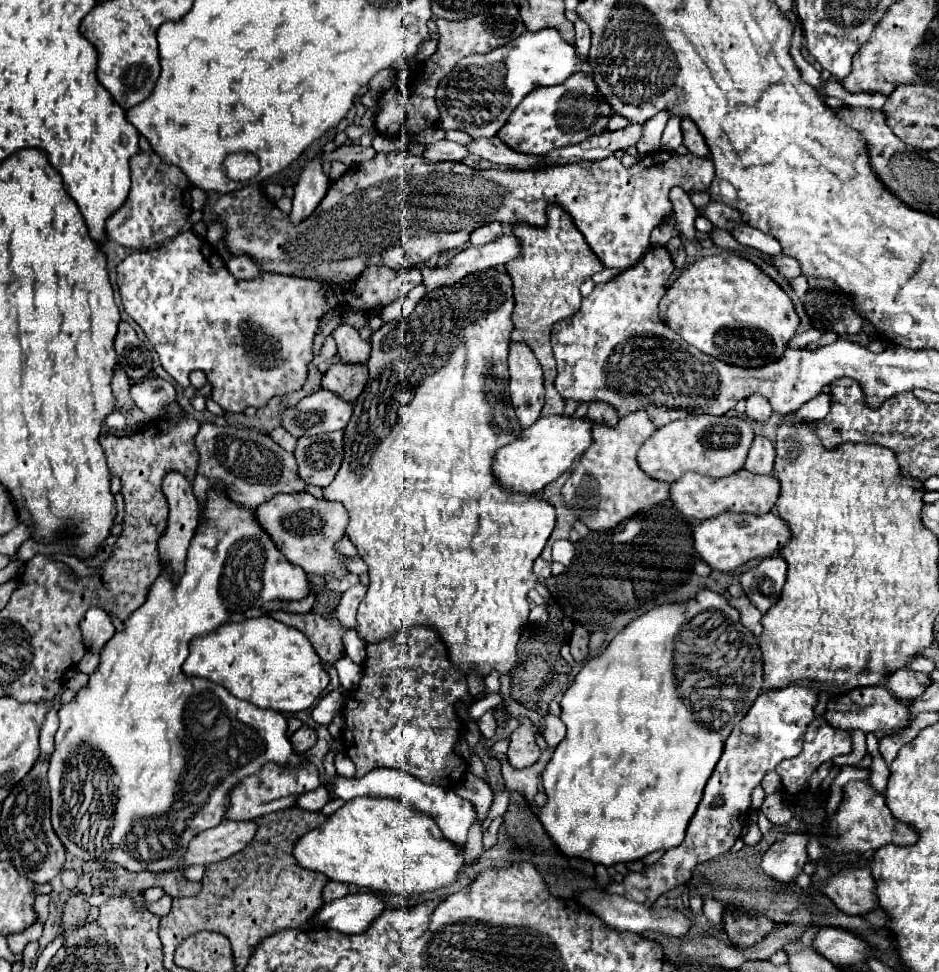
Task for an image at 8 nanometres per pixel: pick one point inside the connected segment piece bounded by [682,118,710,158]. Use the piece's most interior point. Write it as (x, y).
(693, 141)

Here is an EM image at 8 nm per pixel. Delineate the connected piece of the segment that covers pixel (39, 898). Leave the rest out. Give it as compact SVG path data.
M40 894L36 896L34 903L34 911L36 913L36 921L44 923L49 916L49 901L50 897L48 894Z

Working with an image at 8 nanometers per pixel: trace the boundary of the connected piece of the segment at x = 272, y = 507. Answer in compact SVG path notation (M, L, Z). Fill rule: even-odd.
M298 492L294 496L276 494L272 500L256 508L256 518L260 524L264 524L264 530L272 536L272 540L276 540L284 556L306 574L316 574L318 578L328 576L332 580L342 580L348 574L346 556L336 550L336 542L344 538L348 526L348 510L340 502L314 498L308 492Z

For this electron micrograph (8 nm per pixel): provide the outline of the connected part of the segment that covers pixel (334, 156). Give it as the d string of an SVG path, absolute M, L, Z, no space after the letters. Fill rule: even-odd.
M343 145L333 152L323 152L322 160L327 162L340 161L347 166L359 164L363 161L370 160L376 155L372 146L363 147L361 145Z

